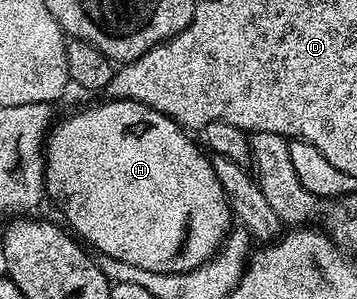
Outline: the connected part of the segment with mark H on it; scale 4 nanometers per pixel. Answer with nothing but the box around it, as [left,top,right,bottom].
[44,99,234,272]

